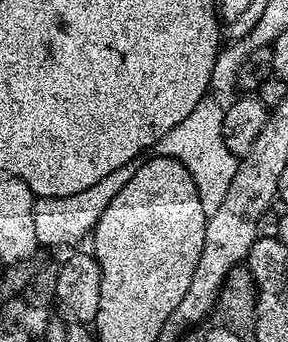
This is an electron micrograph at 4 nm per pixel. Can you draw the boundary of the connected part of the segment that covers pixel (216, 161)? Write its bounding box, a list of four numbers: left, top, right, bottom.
[153,96,238,218]

